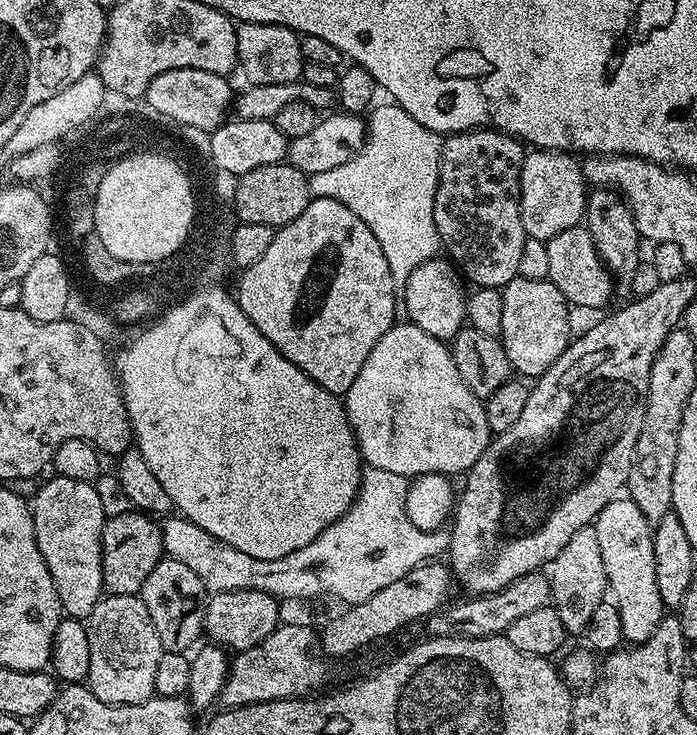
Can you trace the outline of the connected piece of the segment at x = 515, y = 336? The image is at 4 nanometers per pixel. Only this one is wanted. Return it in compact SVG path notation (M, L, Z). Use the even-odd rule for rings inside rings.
M518 275L506 285L502 290L502 330L498 339L504 345L506 358L510 358L513 373L535 378L558 362L573 335L568 312L568 300L549 279L535 280Z

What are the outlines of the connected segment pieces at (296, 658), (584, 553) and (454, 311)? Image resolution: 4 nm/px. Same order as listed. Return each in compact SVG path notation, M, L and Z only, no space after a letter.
M281 623L258 646L231 657L228 677L220 692L224 708L237 708L271 700L294 700L307 697L328 680L329 661L318 651L318 636L300 624Z
M595 525L582 527L566 542L548 566L552 590L552 604L559 614L565 633L581 635L589 624L594 609L603 603L608 592L605 566L599 549Z
M433 258L422 262L414 274L402 286L402 308L408 311L407 319L421 327L434 338L450 342L465 327L466 314L466 284L451 259Z

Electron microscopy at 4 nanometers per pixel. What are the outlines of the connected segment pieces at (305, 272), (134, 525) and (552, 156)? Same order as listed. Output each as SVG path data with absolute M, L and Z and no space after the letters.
M318 196L309 200L306 210L302 210L302 214L298 214L298 218L294 218L294 222L283 224L281 228L273 231L272 241L266 254L262 254L262 258L258 258L258 262L254 262L254 266L243 269L239 275L240 285L234 289L234 295L236 303L244 311L246 318L250 318L250 322L254 322L254 326L258 326L258 330L262 330L262 334L266 334L266 338L270 338L273 346L290 362L294 362L294 366L298 366L298 370L302 370L314 382L318 382L318 386L322 386L327 392L345 394L350 390L354 380L358 377L358 372L362 370L366 358L370 357L370 352L374 350L374 346L378 345L378 340L398 320L396 317L398 286L392 281L390 266L386 262L386 254L382 254L382 246L378 246L378 238L374 238L370 226L366 226L366 222L362 222L362 218L358 218L358 214L354 214L354 210L350 210L350 206L342 206L342 202L338 202L334 198Z
M130 510L126 514L109 516L105 519L104 529L100 535L102 542L102 582L104 591L109 596L139 596L150 570L165 559L165 540L160 533L160 524L149 513Z
M547 150L529 151L520 171L520 213L525 237L547 242L554 238L554 234L577 227L585 219L588 194L584 169L575 155Z

